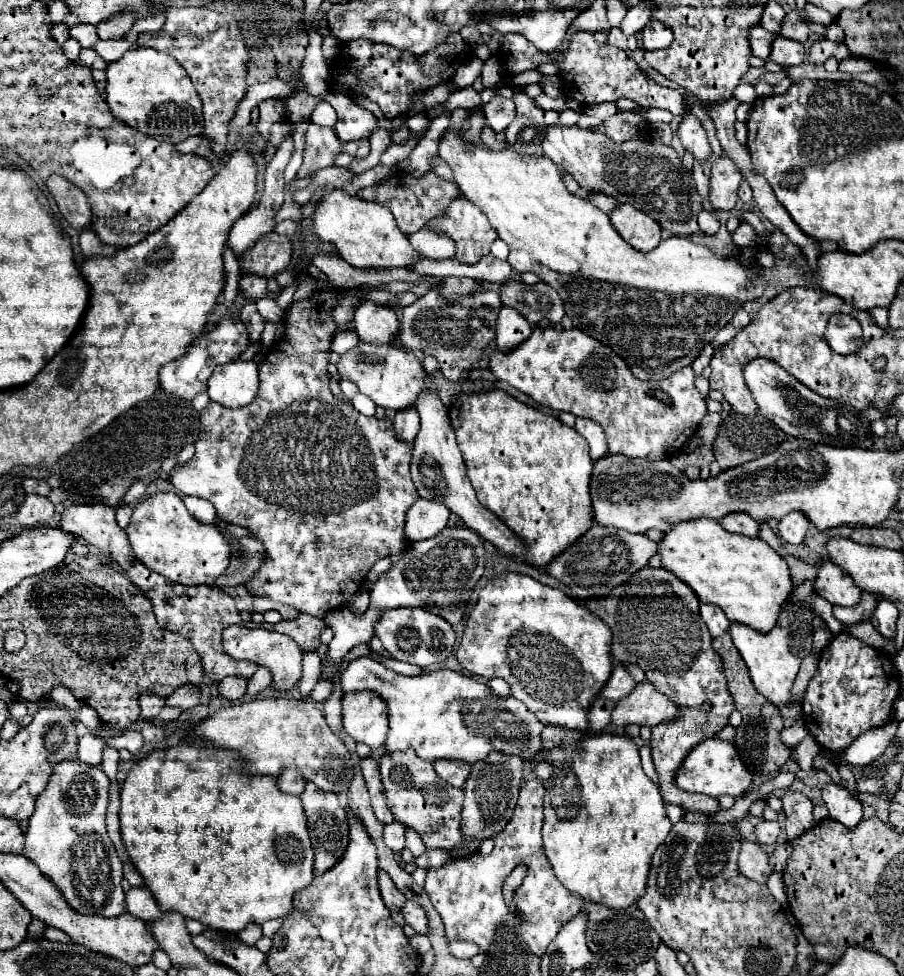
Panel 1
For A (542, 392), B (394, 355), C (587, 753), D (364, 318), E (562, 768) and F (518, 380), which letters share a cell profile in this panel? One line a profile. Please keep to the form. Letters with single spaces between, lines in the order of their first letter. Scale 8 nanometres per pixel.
A F
B
C E
D

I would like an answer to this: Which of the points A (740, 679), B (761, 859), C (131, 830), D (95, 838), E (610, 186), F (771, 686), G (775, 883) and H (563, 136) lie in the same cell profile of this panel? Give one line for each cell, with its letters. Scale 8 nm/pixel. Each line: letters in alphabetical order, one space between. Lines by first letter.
A
B
C
D
E H
F
G

